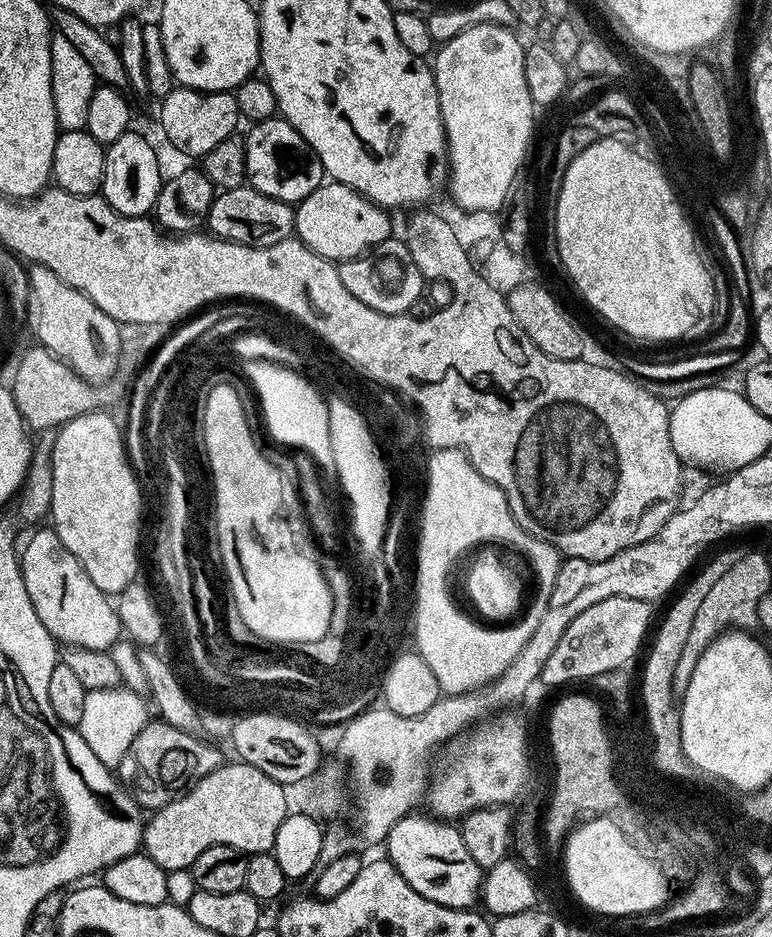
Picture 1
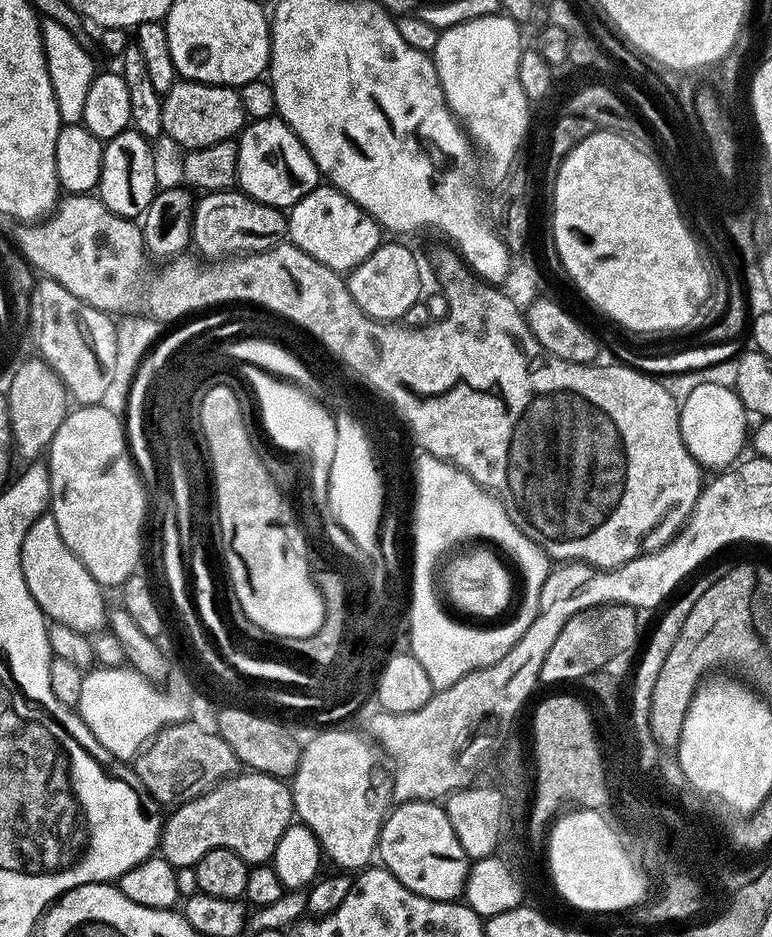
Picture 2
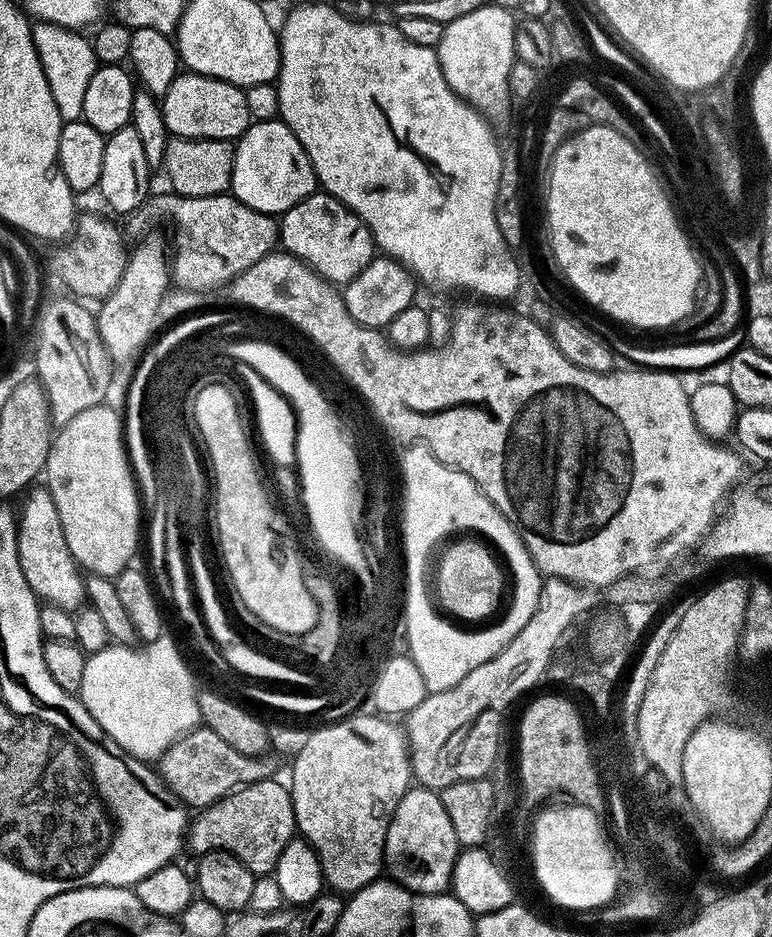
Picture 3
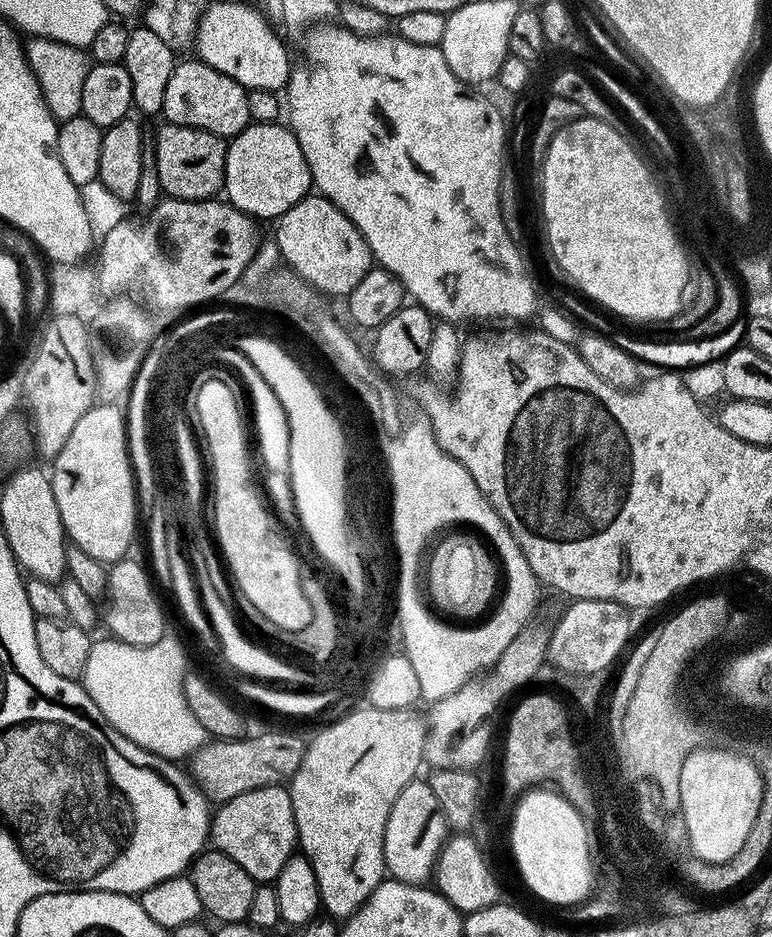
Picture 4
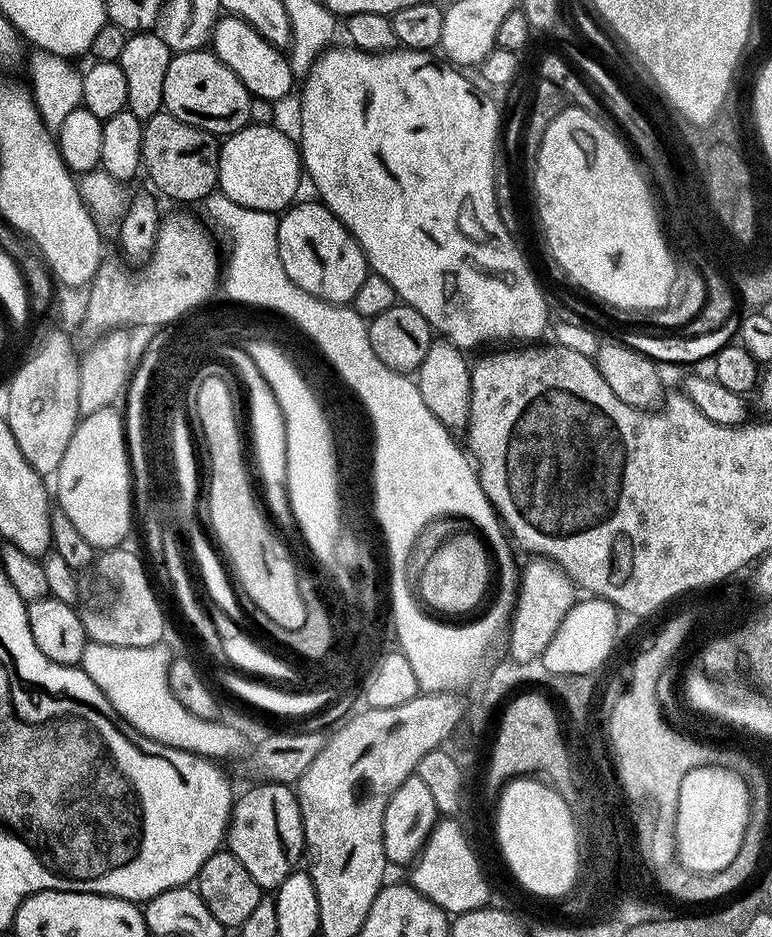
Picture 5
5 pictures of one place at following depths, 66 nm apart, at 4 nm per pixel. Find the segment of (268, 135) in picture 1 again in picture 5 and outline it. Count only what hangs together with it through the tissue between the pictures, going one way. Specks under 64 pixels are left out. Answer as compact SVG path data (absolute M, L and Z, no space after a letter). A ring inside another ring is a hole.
M252 122L221 143L218 188L230 202L250 210L280 214L299 197L300 176L302 180L305 175L300 149L297 141L278 127Z

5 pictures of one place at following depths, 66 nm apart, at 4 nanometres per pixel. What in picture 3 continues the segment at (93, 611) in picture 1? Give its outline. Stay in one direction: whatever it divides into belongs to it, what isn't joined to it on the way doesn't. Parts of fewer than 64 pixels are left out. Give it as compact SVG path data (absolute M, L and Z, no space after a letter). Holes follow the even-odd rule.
M31 487L25 493L22 508L18 510L17 542L22 574L26 574L29 586L32 587L32 591L36 593L41 601L47 602L49 605L68 606L71 600L76 600L79 596L80 598L82 596L82 576L76 573L78 565L71 556L68 544L66 544L57 508L51 494L47 487L36 487Z

